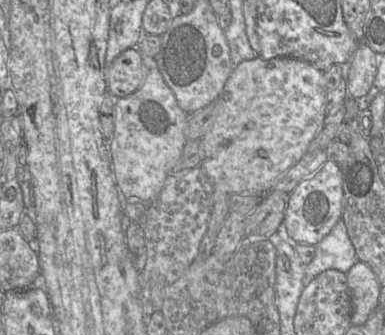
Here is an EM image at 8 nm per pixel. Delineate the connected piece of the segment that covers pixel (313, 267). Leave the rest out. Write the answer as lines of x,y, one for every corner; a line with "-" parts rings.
342,218
315,247
315,257
305,268
303,277
305,287
328,269
339,270
347,274
352,266
359,261

